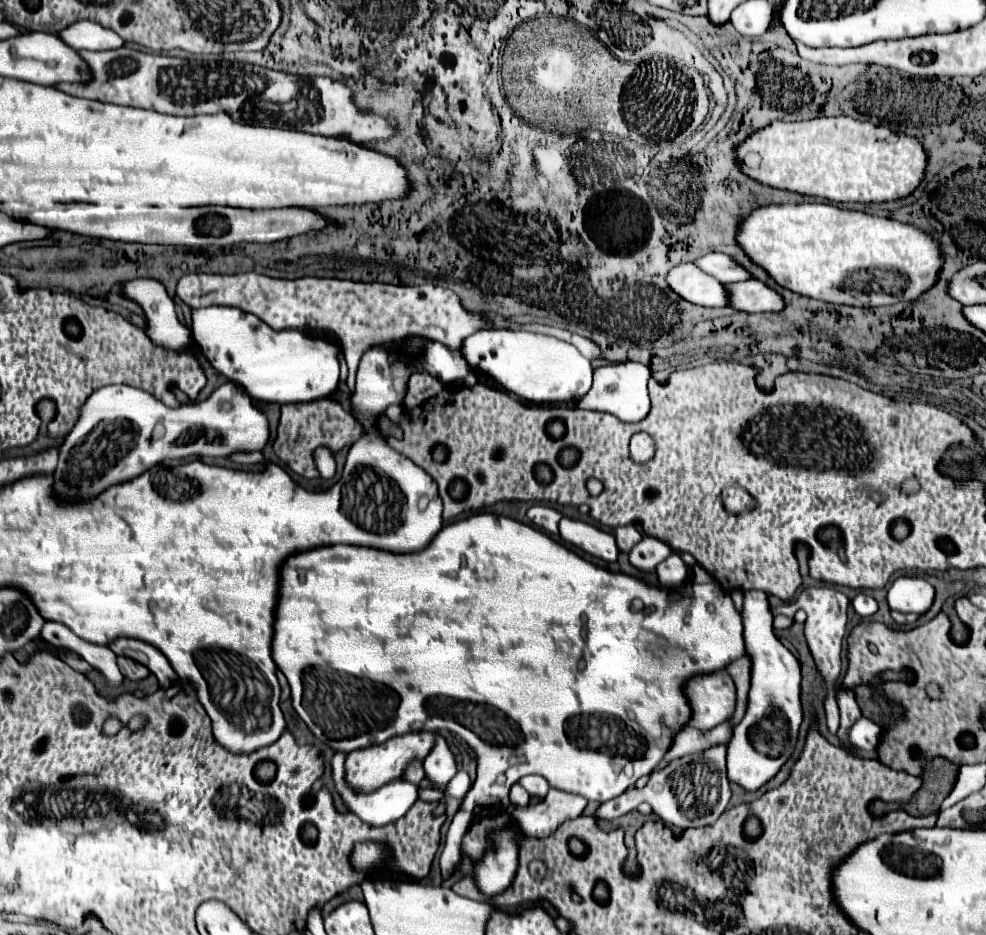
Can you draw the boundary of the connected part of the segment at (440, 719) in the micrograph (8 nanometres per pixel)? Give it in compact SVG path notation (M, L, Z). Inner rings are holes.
M483 512L443 526L431 546L419 554L391 554L363 546L327 546L323 550L295 554L295 558L283 566L283 602L279 602L279 618L275 620L273 654L277 668L289 680L295 712L323 744L337 752L383 744L387 738L413 732L413 724L417 722L423 726L421 730L427 732L449 730L461 736L477 754L477 780L465 796L461 810L479 812L485 806L507 808L511 786L527 774L539 774L551 788L581 794L599 804L617 798L641 776L649 776L655 770L669 752L675 734L687 726L691 704L685 696L685 684L689 678L725 670L745 654L745 638L743 618L735 610L731 596L723 592L719 584L687 584L677 592L653 586L635 576L611 572L587 562L563 544L551 540L545 532L527 524Z

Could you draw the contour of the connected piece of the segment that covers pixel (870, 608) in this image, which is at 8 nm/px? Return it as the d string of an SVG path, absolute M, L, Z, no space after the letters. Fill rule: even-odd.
M857 594L857 596L853 598L853 608L855 608L855 612L859 614L859 616L863 616L863 618L869 618L869 616L873 616L873 614L879 610L875 598L865 596L865 594Z

